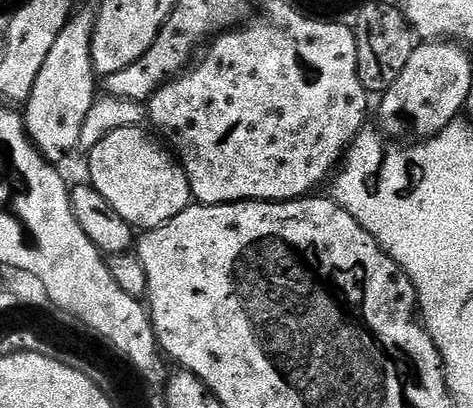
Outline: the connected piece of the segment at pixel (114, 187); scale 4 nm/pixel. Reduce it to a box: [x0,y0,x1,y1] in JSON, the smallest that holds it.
[86,127,194,231]

